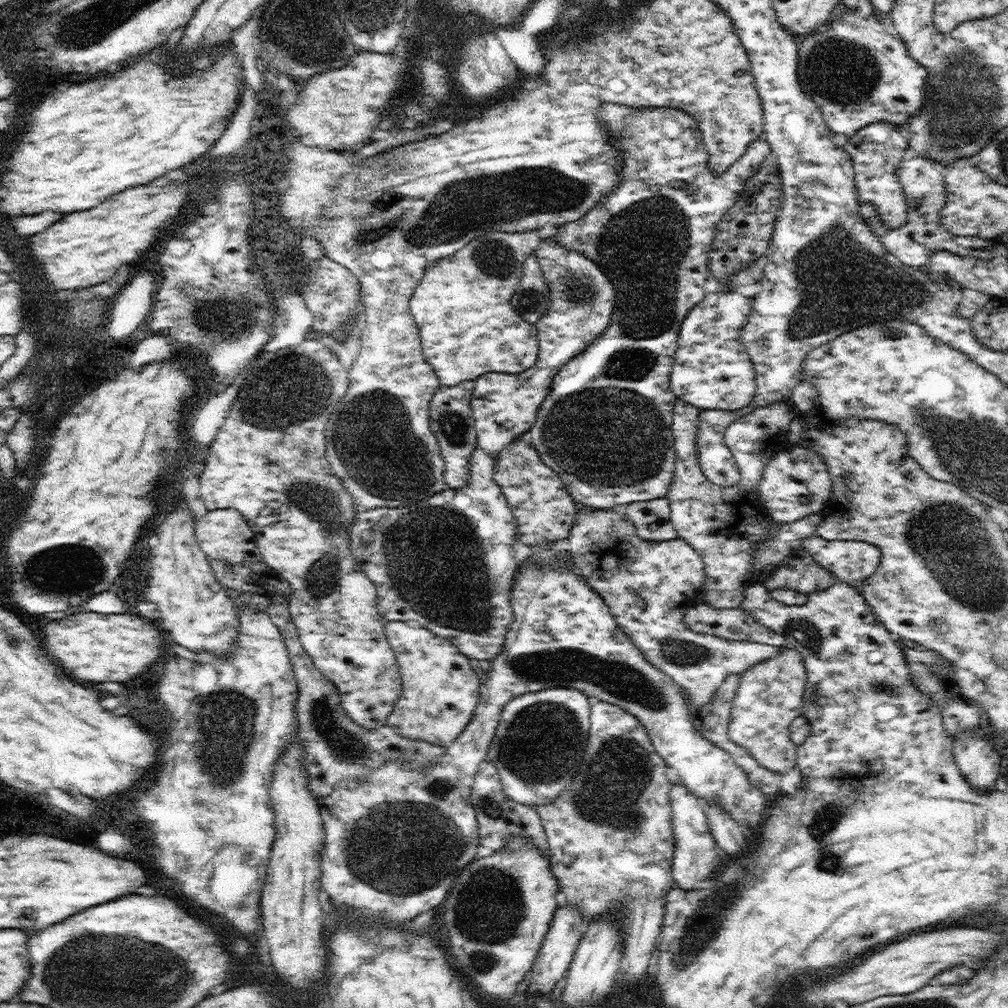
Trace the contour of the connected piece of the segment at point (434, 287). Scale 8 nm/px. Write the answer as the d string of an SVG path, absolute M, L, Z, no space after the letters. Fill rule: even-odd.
M537 230L483 234L423 274L409 310L419 328L423 358L431 364L439 386L453 388L483 374L519 374L535 364L537 328L515 312L511 296L521 284L523 262L541 246L537 234Z

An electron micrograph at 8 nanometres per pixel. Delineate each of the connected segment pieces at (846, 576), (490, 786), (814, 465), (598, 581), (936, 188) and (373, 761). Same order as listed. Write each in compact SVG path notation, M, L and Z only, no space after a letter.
M811 534L807 536L803 542L801 542L801 550L805 550L819 566L825 568L825 572L833 574L833 578L837 578L839 582L847 584L849 588L853 588L855 592L861 594L861 586L863 582L879 568L879 562L881 562L881 550L873 544L867 544L867 542L851 542L851 540L825 540L817 534Z
M483 760L477 768L475 782L471 786L469 804L473 806L475 816L477 816L477 824L479 824L479 846L485 846L485 848L497 852L509 842L509 838L521 836L521 838L531 840L545 856L549 856L547 836L543 832L543 824L541 824L539 814L537 814L537 806L527 806L527 804L519 804L519 802L511 800L503 792L503 784L501 784L501 778L497 774L495 764L491 764L489 760Z
M789 446L777 452L773 460L763 470L763 480L759 482L759 502L773 522L795 522L809 514L821 514L831 498L833 478L823 458L813 452L813 448Z
M591 510L589 512L577 512L575 522L567 536L569 542L569 554L573 558L571 566L573 570L585 578L585 582L603 598L605 606L609 608L611 616L615 618L615 624L621 628L621 632L627 634L627 640L653 664L659 672L667 674L687 696L689 706L703 708L713 700L713 694L723 684L723 680L729 674L743 674L753 664L759 664L777 652L785 648L773 648L767 644L753 644L753 642L729 642L721 640L719 636L693 632L685 622L683 614L687 608L697 606L697 598L701 592L701 586L705 582L703 576L703 560L687 544L683 538L663 540L663 542L647 542L637 536L637 530L629 516L607 512L607 510Z
M907 148L903 160L897 166L897 178L899 178L899 184L903 188L903 198L907 204L907 220L901 228L889 230L887 226L883 226L883 220L873 204L861 204L861 216L867 220L867 226L871 228L871 232L883 242L887 252L895 254L903 264L915 268L917 272L923 266L927 266L929 258L939 250L947 250L947 252L957 254L957 256L979 258L979 260L993 258L993 242L981 240L981 238L971 238L971 236L969 238L967 236L951 236L945 228L941 228L939 214L945 206L945 196L947 196L941 166L929 162L927 158L917 156L915 152L911 152Z
M271 596L269 598L269 608L267 616L271 622L277 626L279 634L283 636L283 644L287 648L287 656L293 666L293 674L297 678L297 702L295 702L295 716L297 716L297 726L299 726L299 742L305 746L305 756L303 756L303 766L307 772L307 784L315 800L323 800L331 794L333 786L339 780L345 778L367 778L373 768L379 768L387 760L409 760L413 768L421 768L429 762L439 762L439 758L447 752L441 746L423 742L423 740L411 740L401 736L397 728L393 726L381 726L375 730L361 728L359 724L351 722L341 706L339 692L335 684L325 678L313 664L311 656L303 652L299 644L299 634L297 628L289 616L289 604L281 596Z

